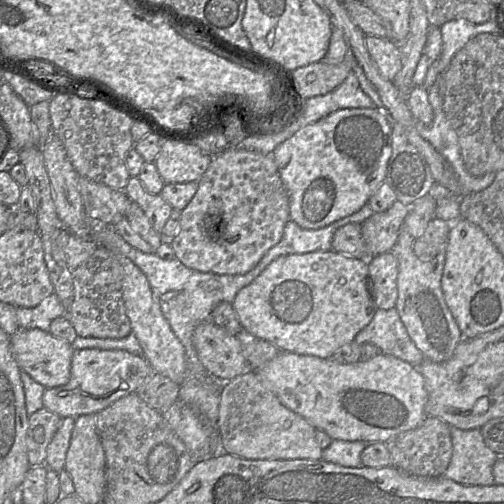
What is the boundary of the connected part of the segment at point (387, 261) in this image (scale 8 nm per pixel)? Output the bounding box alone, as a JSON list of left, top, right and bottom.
[367,251,398,309]

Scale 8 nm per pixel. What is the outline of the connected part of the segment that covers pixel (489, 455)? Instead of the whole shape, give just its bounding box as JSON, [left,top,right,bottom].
[443,427,499,486]

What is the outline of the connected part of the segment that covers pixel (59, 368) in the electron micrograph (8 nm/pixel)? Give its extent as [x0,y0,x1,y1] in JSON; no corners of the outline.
[10,328,75,388]

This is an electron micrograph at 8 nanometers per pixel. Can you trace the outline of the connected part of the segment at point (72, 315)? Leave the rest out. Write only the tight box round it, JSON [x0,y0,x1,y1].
[67,245,131,339]

